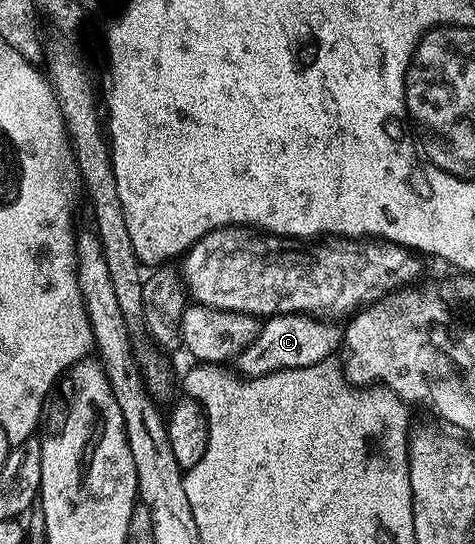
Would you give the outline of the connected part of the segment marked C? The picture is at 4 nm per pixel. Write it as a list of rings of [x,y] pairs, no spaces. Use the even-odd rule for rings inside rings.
[[[302,312],[266,317],[257,339],[235,360],[236,369],[242,375],[258,378],[275,370],[303,368],[324,362],[326,358],[334,357],[343,346],[342,327],[333,322],[336,321],[322,320]]]

